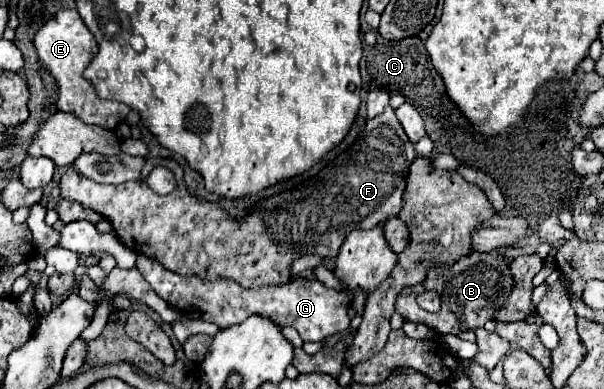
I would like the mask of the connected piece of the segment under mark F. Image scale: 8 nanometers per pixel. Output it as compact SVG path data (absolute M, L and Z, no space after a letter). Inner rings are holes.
M386 89L370 91L366 105L368 121L364 135L348 151L326 165L316 179L294 187L290 199L286 199L288 193L270 197L240 221L230 219L220 207L192 197L186 191L182 167L172 159L160 157L146 161L142 177L156 165L168 167L176 177L176 189L168 195L156 195L142 181L102 185L86 179L72 165L62 173L60 195L108 217L114 233L130 251L154 257L164 269L178 275L210 281L214 277L228 277L248 289L284 285L290 281L290 265L294 259L308 253L334 257L350 231L358 227L372 229L388 217L396 217L402 207L408 167L416 157L414 145L390 107L390 93ZM376 163L382 165L382 171L372 169Z

